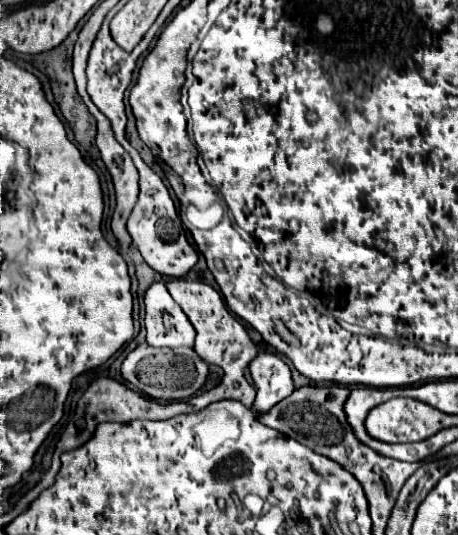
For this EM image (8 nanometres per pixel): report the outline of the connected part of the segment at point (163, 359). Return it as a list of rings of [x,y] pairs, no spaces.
[[[147,344],[137,346],[129,356],[123,360],[121,366],[121,376],[129,384],[135,386],[137,392],[141,392],[147,398],[153,398],[157,402],[177,402],[177,400],[187,400],[193,394],[201,390],[207,378],[207,364],[199,360],[193,348],[179,348],[179,350],[161,350],[161,348],[151,348]]]

